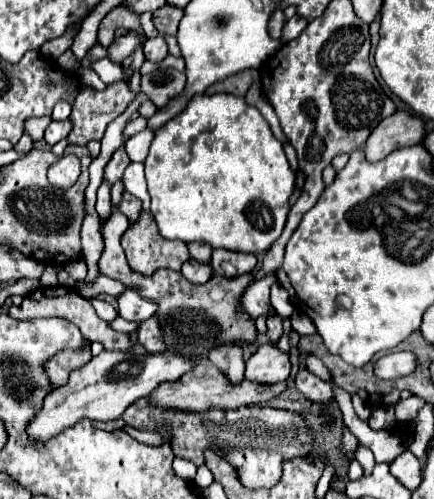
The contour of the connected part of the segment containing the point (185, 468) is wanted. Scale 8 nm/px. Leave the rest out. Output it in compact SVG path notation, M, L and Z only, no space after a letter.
M175 458L171 466L173 466L173 472L179 474L177 478L187 478L189 482L193 482L193 478L195 478L195 470L197 470L197 466L195 466L193 462L183 460L183 458Z

